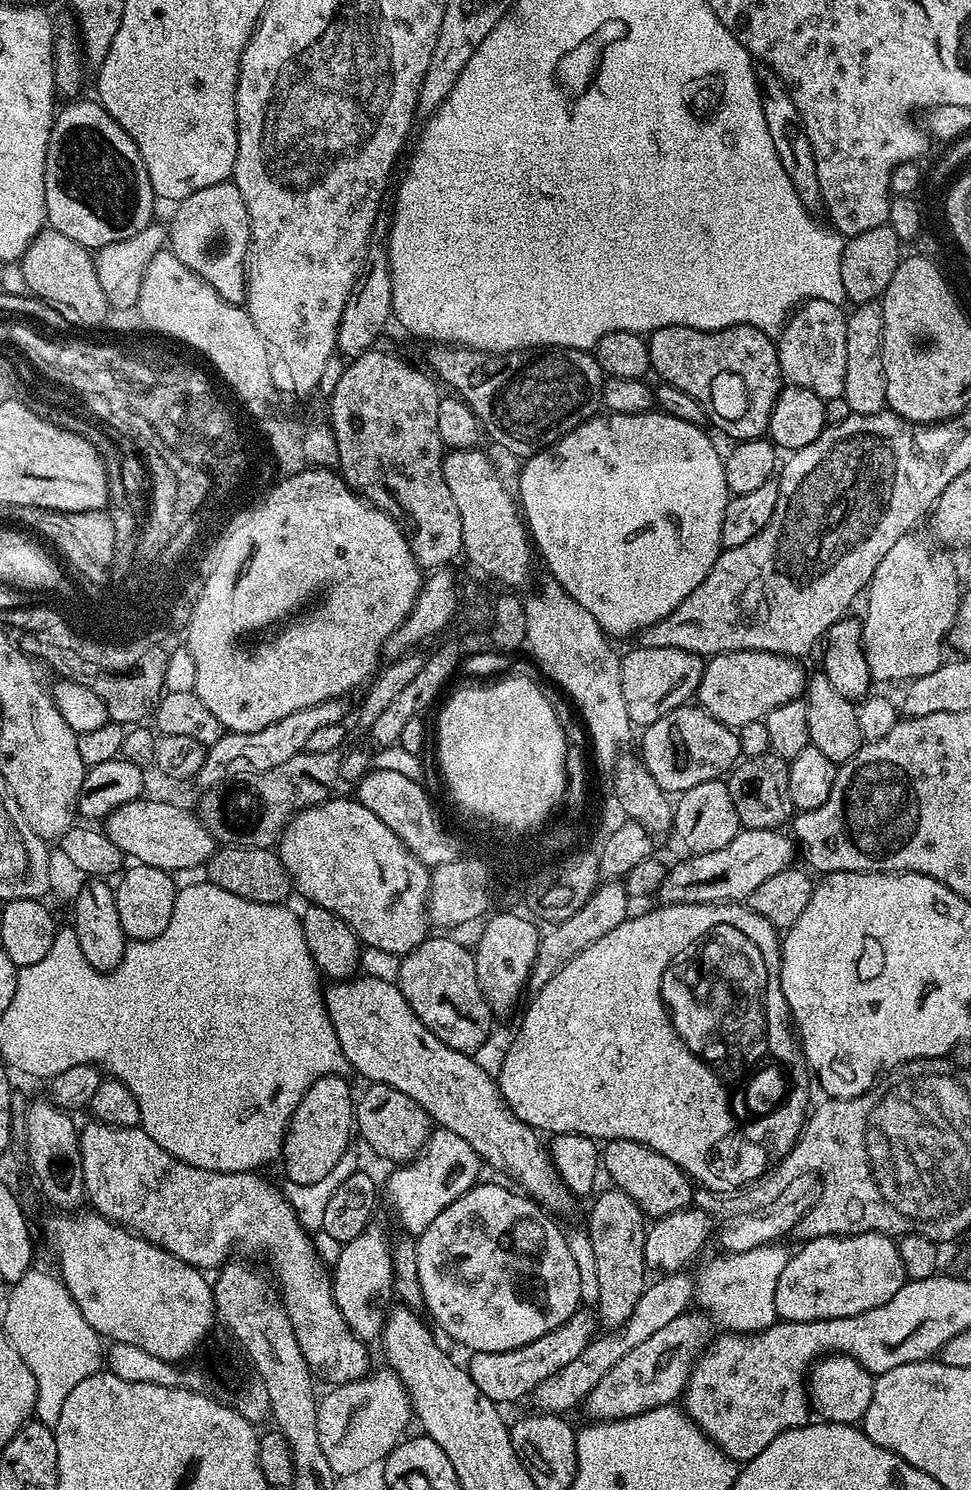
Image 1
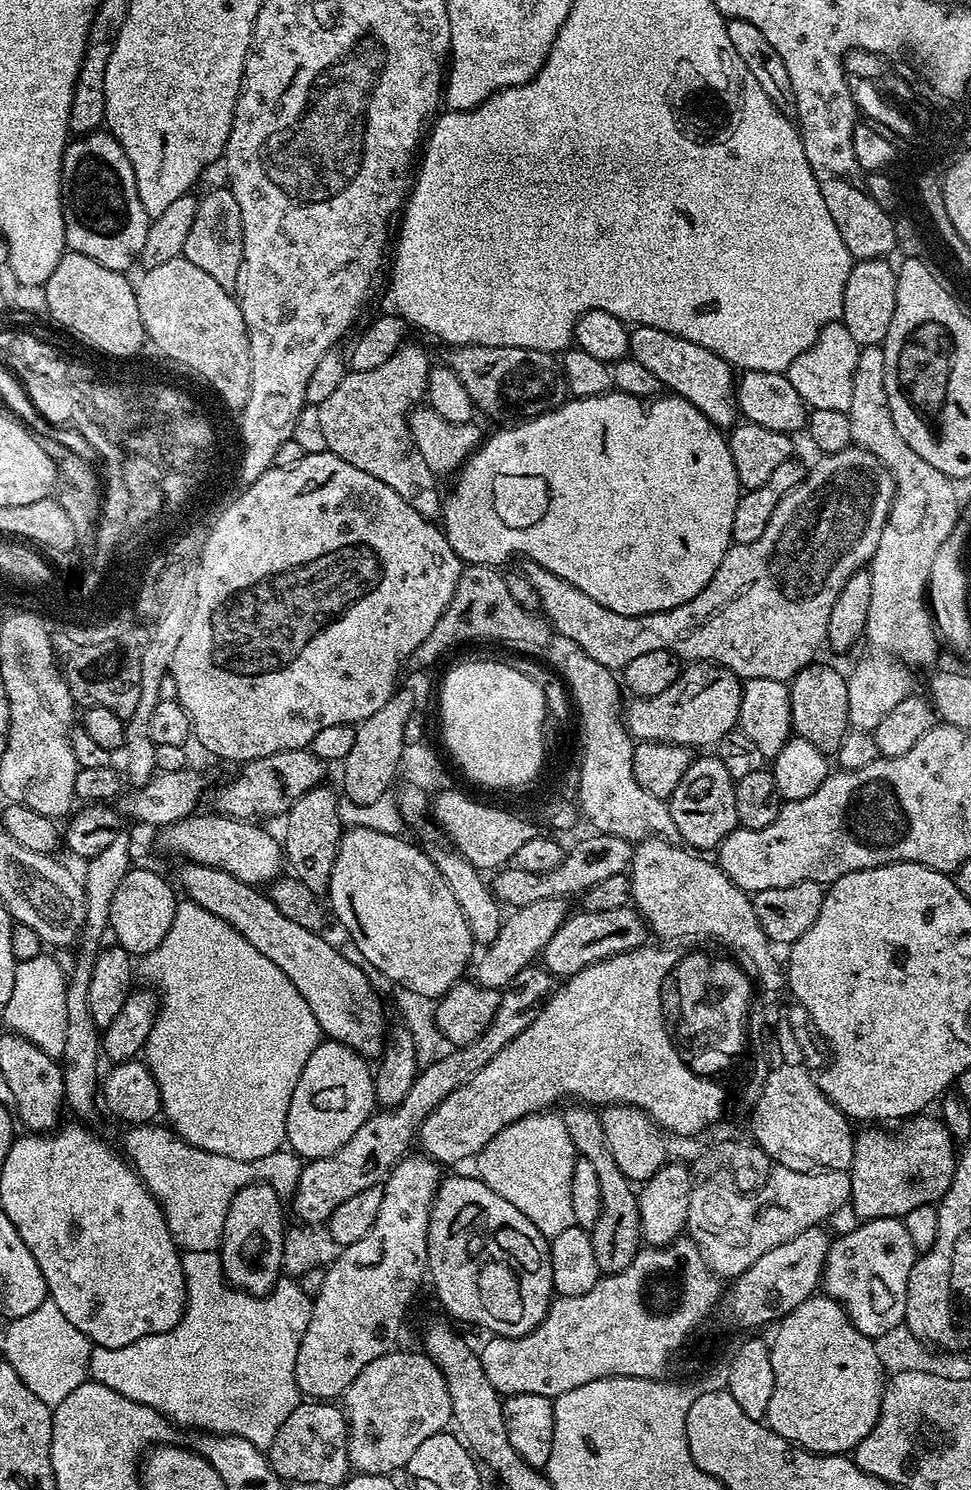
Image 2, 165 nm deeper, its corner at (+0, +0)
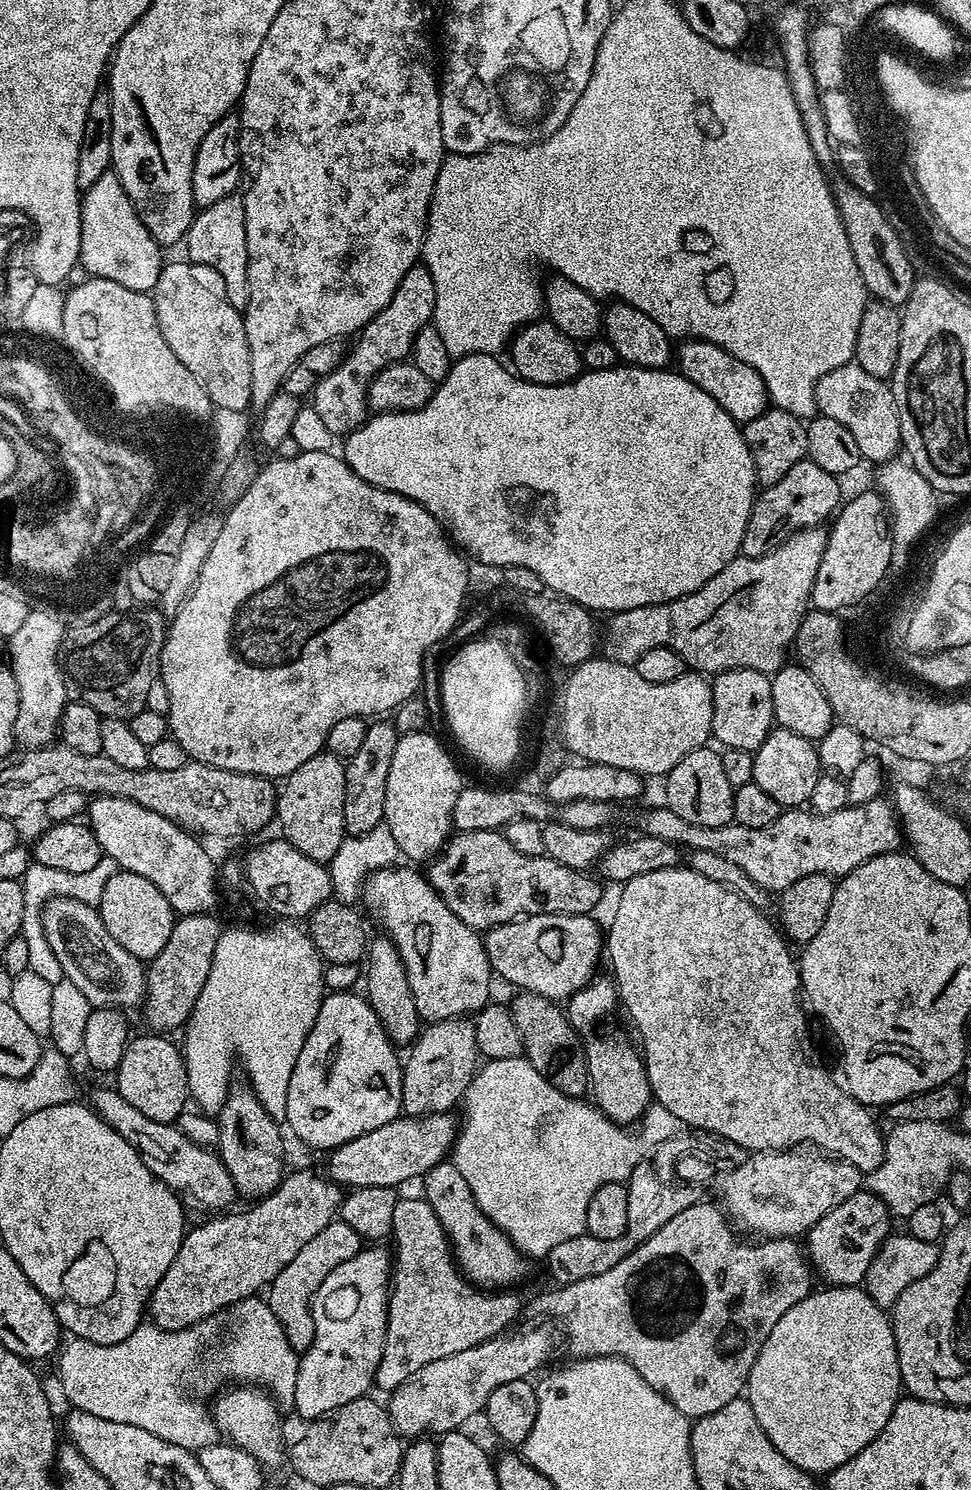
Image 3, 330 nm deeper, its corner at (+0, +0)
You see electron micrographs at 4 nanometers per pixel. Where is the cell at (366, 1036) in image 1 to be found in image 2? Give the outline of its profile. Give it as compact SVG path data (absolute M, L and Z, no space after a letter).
M191 862L183 866L179 884L182 892L184 887L183 895L227 921L250 946L266 954L290 978L298 994L306 998L306 1006L314 1010L314 1018L318 1018L318 1026L327 1039L345 1044L365 1058L380 1056L386 1047L384 1008L368 981L369 973L355 959L347 960L330 941L323 940L321 933L306 930L306 926L298 926L298 922L286 918L259 887L210 866Z

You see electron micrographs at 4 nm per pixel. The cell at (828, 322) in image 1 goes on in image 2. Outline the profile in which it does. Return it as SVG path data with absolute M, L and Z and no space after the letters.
M842 322L824 325L818 338L794 362L790 362L787 378L790 386L798 390L809 409L848 411L850 397L854 395L854 370L858 366L861 345L850 338L850 330Z

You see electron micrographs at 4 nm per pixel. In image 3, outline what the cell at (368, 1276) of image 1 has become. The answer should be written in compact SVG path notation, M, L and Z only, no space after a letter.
M364 1246L361 1247L360 1253L354 1258L350 1258L346 1262L342 1262L338 1266L334 1266L334 1270L330 1270L330 1274L326 1274L326 1278L322 1282L322 1286L318 1286L318 1290L312 1296L310 1305L310 1325L312 1324L312 1341L308 1344L308 1349L302 1352L300 1356L300 1365L298 1366L298 1382L294 1386L294 1411L300 1416L305 1416L305 1421L311 1422L319 1420L320 1417L328 1415L330 1412L337 1412L342 1406L346 1406L346 1402L354 1402L360 1396L365 1395L373 1387L376 1371L378 1370L378 1362L382 1362L382 1346L386 1342L386 1326L388 1325L388 1293L392 1282L392 1269L394 1267L393 1257L384 1246Z

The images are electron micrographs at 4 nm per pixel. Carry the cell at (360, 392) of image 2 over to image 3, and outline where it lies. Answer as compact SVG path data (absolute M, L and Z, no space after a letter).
M417 262L404 275L402 282L398 282L394 298L390 298L390 302L386 302L386 306L382 306L382 310L374 314L374 318L370 318L351 341L353 344L347 349L344 361L332 373L319 377L311 389L310 406L318 410L326 430L330 430L333 437L343 438L364 423L370 412L368 384L387 364L399 364L411 357L414 338L418 330L433 323L435 309L434 278L430 278L430 270L423 263Z

